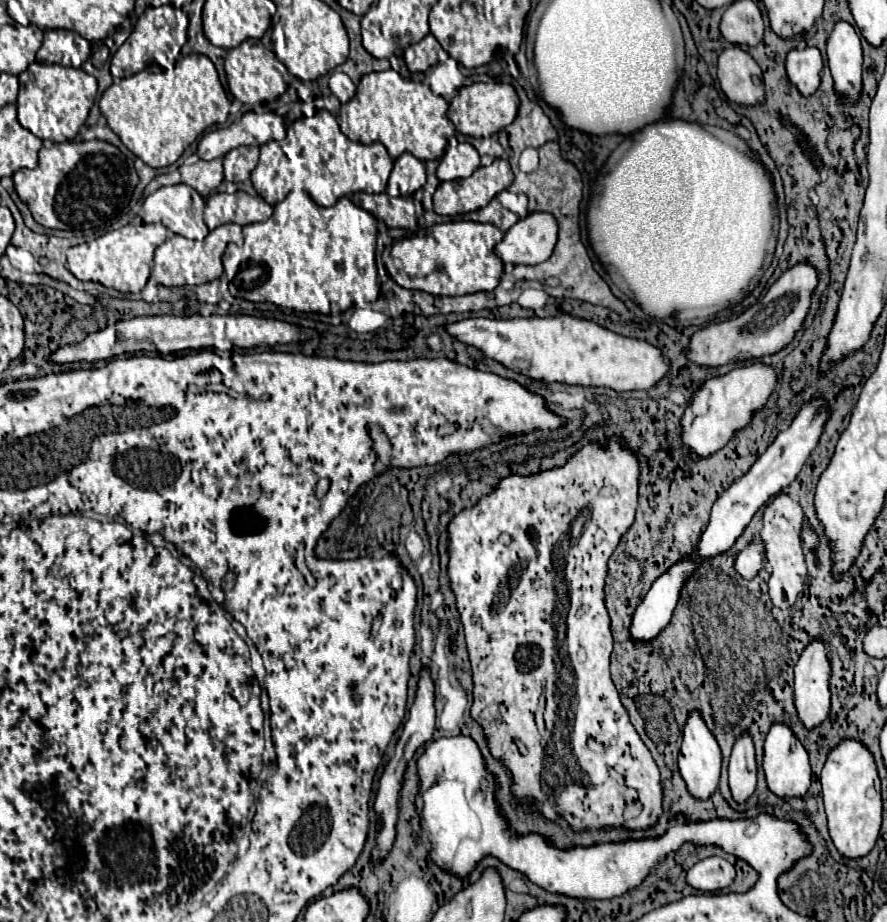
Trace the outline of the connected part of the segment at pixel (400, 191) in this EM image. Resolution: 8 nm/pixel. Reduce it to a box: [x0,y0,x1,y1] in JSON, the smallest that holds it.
[385,154,425,197]

